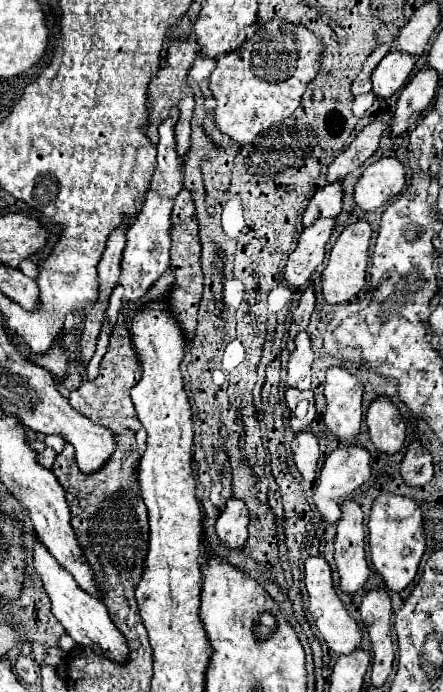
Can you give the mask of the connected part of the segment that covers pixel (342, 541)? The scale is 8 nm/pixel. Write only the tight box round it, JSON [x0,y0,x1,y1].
[335,499,369,591]

